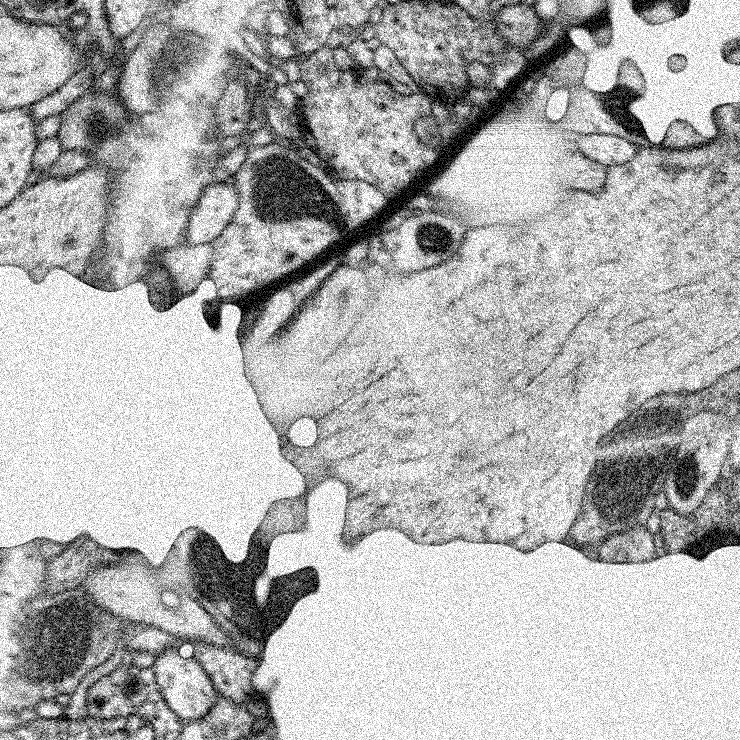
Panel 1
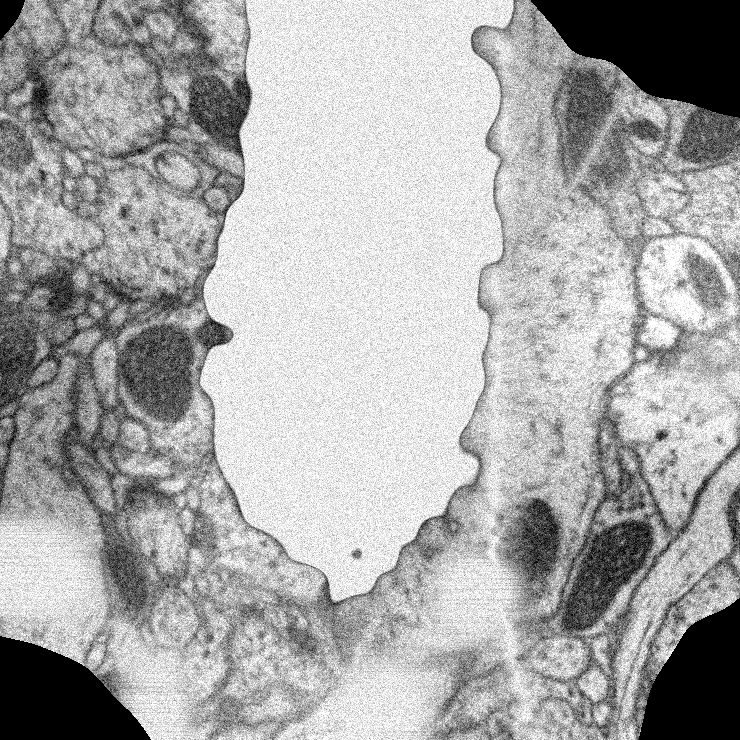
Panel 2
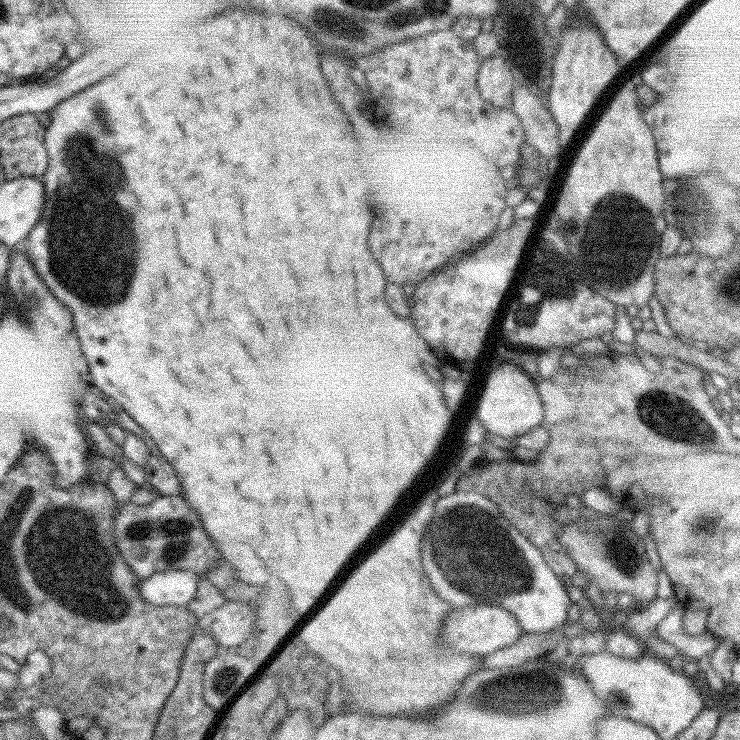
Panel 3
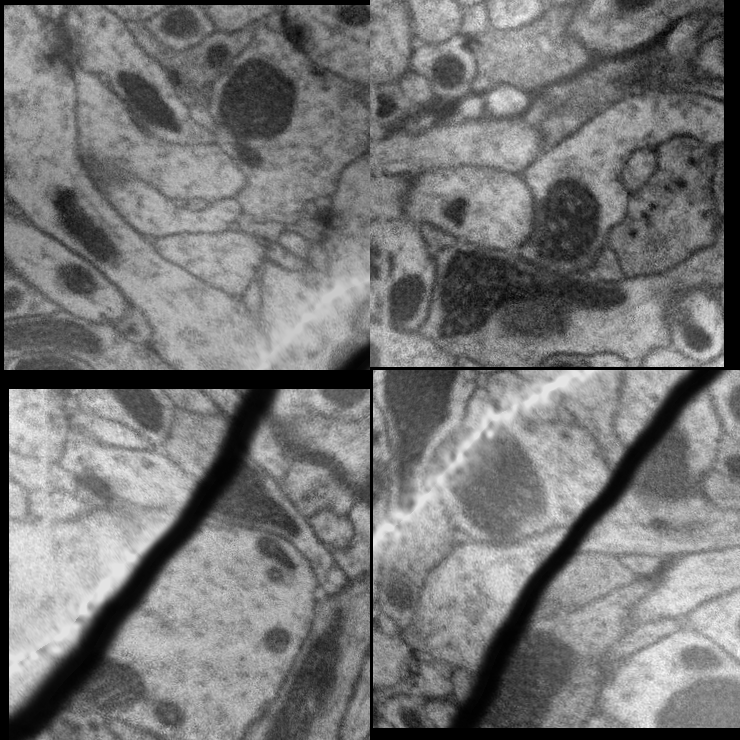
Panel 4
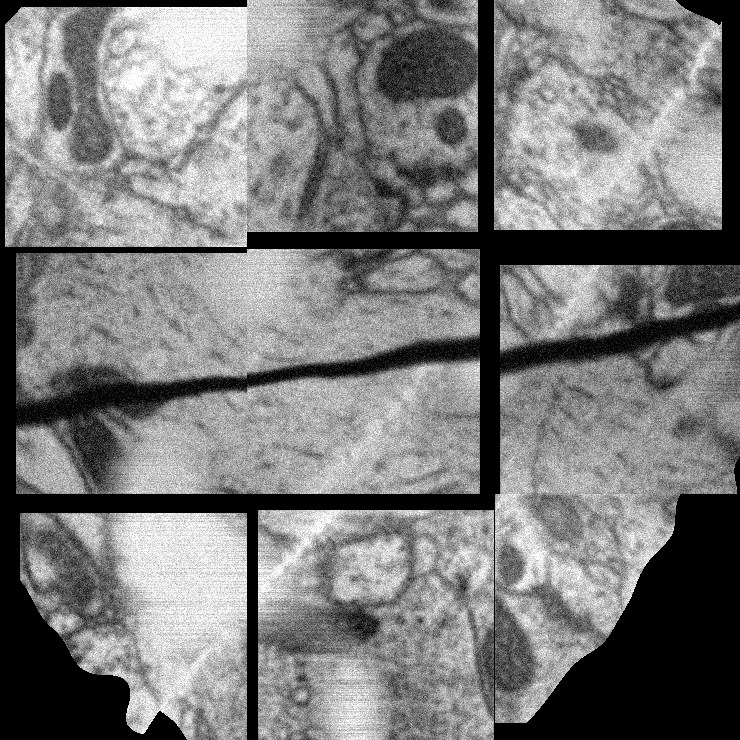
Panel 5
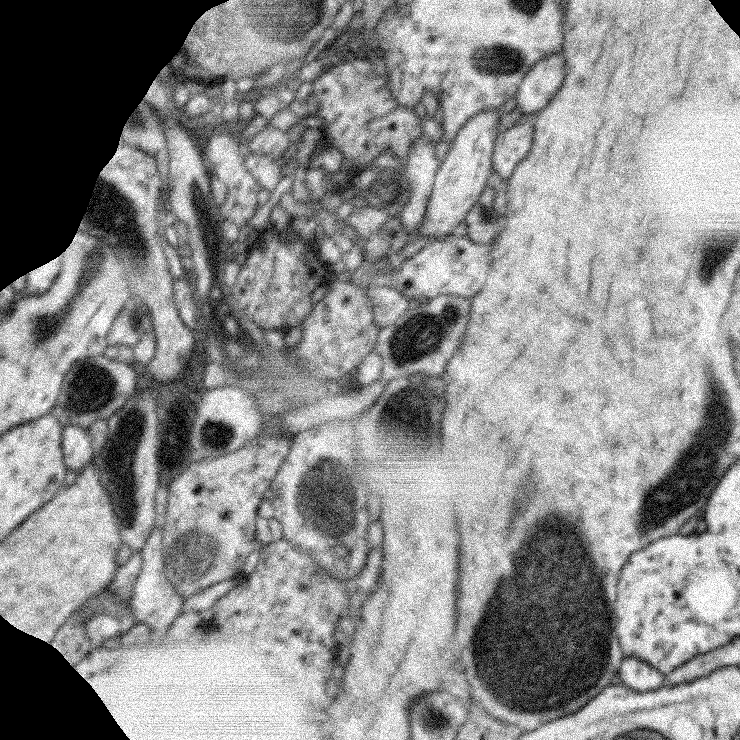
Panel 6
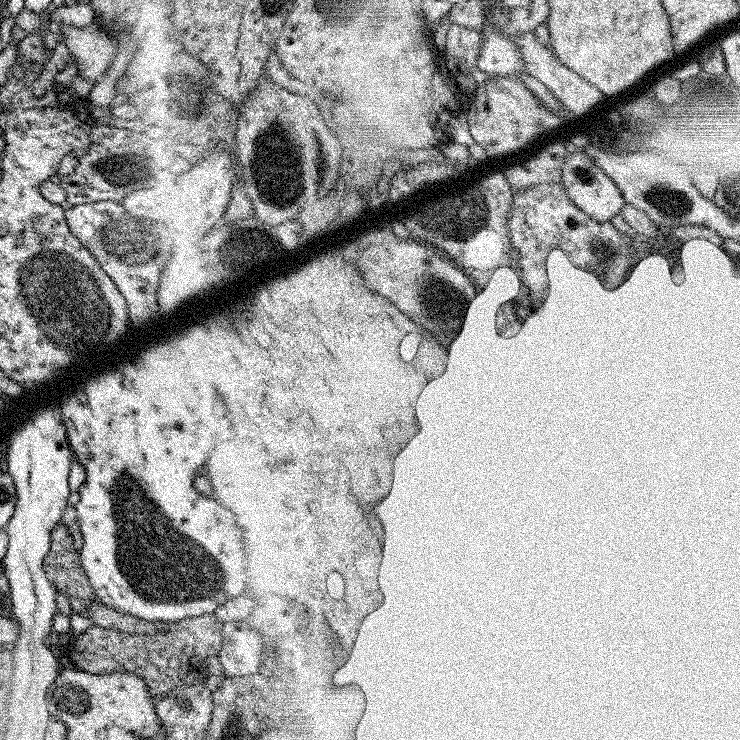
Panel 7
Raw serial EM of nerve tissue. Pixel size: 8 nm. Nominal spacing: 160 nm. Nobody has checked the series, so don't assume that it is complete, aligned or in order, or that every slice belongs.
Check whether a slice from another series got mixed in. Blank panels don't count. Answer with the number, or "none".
4

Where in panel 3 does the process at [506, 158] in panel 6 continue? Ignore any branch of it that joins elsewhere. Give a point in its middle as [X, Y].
[487, 629]

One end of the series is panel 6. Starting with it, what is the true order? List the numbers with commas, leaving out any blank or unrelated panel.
6, 7, 1, 2, 5, 3

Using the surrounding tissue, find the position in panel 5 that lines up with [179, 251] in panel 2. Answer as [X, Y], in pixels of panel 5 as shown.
[538, 144]

